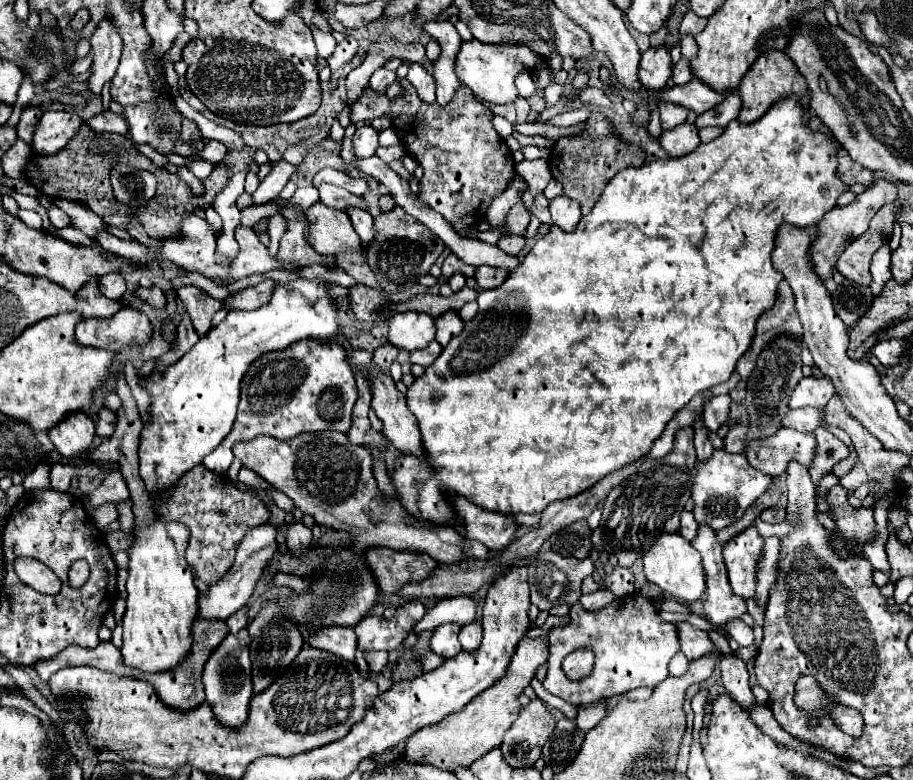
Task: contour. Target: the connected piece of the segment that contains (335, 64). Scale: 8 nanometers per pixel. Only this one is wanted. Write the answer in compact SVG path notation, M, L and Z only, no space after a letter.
M346 37L342 43L336 45L336 51L334 51L334 55L330 57L330 61L328 61L330 69L332 69L332 71L340 69L344 63L348 63L348 61L356 55L356 51L358 51L358 41L356 41L354 37Z

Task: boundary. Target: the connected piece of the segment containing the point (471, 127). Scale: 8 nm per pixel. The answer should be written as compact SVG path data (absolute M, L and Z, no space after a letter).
M398 79L398 83L402 85L402 95L398 95L394 99L390 99L388 95L378 95L378 91L372 91L370 87L366 87L366 91L362 91L358 103L350 105L350 121L352 123L366 121L366 115L368 115L368 119L376 119L376 117L382 117L382 115L390 117L390 121L392 121L392 125L398 133L400 145L424 169L424 177L420 181L418 197L424 203L428 203L434 211L444 215L454 225L456 231L460 231L464 227L478 225L480 217L484 221L484 215L486 215L492 199L496 195L500 195L508 187L510 179L514 177L512 153L492 125L494 113L482 101L478 101L474 95L470 95L470 89L464 83L460 83L458 91L454 93L454 99L444 107L438 105L438 101L424 103L418 97L414 85L408 79Z

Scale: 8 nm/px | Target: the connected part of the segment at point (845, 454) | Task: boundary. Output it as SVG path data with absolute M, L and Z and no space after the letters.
M816 429L814 435L818 441L818 449L816 449L816 457L808 471L810 471L812 483L818 487L820 479L832 473L836 463L850 457L850 449L840 439L836 439L828 429Z

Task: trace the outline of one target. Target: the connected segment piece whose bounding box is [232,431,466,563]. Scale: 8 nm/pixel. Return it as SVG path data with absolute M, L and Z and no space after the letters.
M322 431L322 433L302 433L288 441L278 441L266 435L260 435L252 439L250 443L238 443L234 445L234 455L242 461L246 469L252 469L262 479L272 483L274 489L286 493L294 505L316 519L322 527L332 527L338 531L348 531L352 537L356 537L362 543L370 543L370 549L374 547L390 547L394 551L410 551L410 553L426 553L436 563L460 563L466 559L464 555L464 537L452 529L452 527L434 527L428 521L414 519L410 513L402 509L402 505L394 499L386 503L386 497L378 491L376 479L372 475L372 453L364 449L362 445L350 443L348 435L342 435L338 431Z

